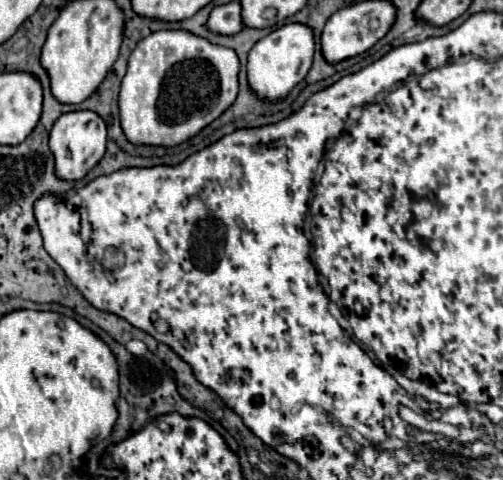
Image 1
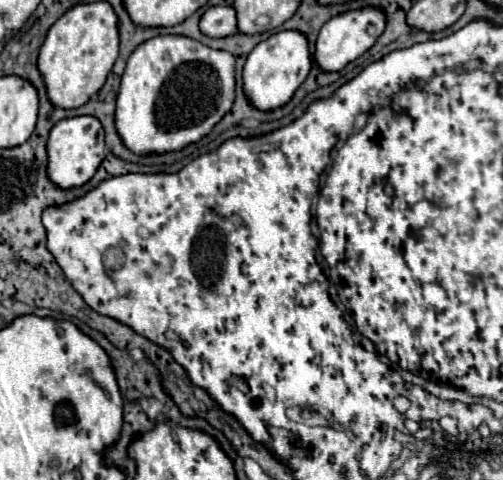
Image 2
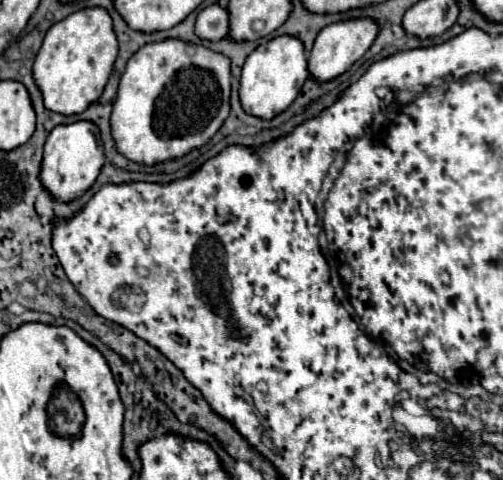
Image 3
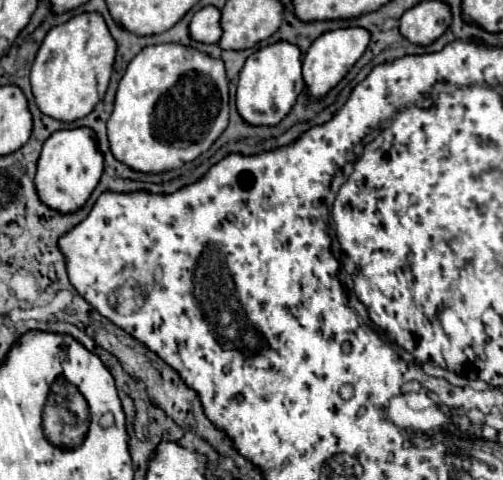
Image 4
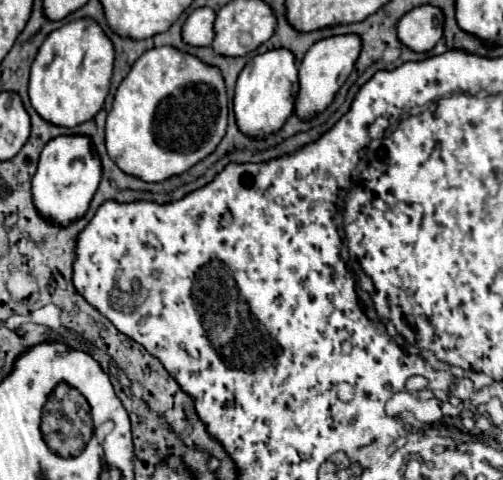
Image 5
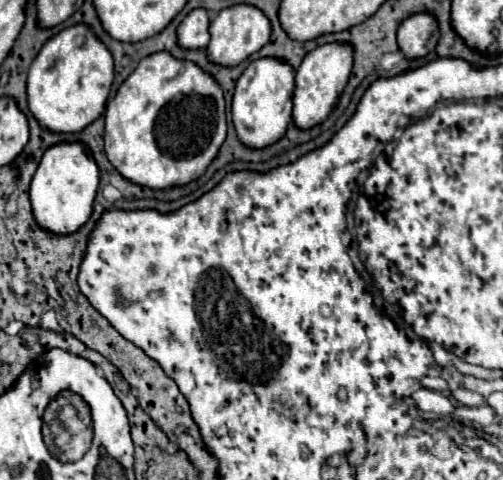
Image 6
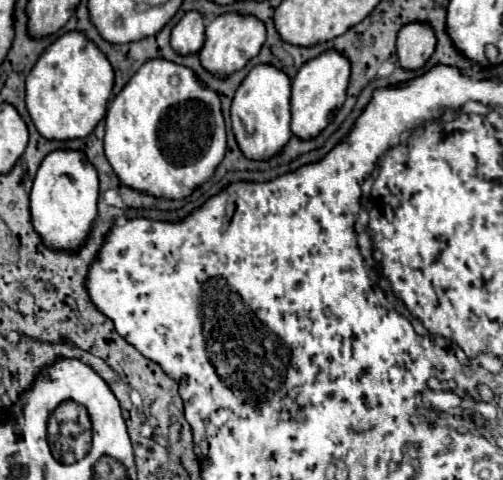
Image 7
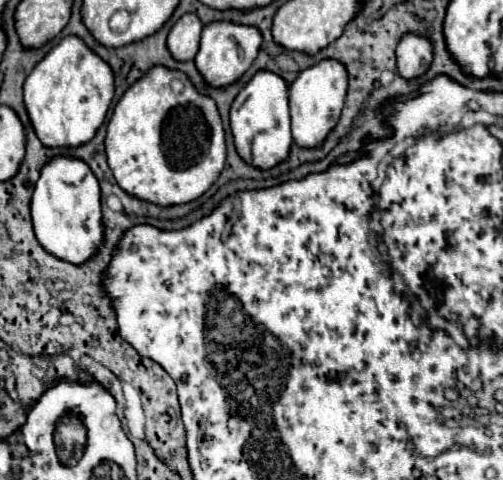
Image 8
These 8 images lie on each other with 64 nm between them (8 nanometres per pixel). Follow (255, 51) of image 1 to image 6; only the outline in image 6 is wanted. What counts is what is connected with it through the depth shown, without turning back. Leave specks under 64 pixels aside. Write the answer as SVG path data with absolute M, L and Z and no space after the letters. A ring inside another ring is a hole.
M258 58L244 70L232 98L232 124L246 148L260 150L284 138L292 120L292 94L294 70L288 64L274 58Z

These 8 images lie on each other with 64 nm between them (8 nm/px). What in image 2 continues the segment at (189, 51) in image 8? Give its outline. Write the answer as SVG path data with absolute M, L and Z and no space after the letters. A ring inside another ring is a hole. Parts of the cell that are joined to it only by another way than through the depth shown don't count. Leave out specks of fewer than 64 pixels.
M210 6L200 18L200 30L210 38L236 34L236 12L232 6Z

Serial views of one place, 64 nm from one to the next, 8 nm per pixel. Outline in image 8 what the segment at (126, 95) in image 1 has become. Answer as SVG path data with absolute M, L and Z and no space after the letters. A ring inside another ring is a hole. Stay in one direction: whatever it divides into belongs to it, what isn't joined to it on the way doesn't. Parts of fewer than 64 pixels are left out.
M154 66L116 104L106 132L106 156L126 194L158 206L188 204L218 180L226 162L224 130L216 104L198 94L186 74Z

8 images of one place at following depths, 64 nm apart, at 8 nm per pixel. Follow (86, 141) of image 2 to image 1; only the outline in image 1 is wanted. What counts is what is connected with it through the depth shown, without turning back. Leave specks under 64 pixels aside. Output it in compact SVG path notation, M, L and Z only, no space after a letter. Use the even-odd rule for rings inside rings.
M80 110L60 116L50 132L50 152L54 154L54 174L62 180L82 180L106 152L106 124L96 112Z

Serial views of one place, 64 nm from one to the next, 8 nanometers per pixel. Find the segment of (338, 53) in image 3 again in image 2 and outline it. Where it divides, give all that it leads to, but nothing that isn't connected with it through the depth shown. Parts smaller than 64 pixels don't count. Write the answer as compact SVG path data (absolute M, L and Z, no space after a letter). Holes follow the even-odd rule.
M366 8L366 10L352 10L346 14L340 14L332 20L328 20L316 40L316 52L314 52L314 62L322 72L338 72L346 64L354 62L358 56L362 56L372 44L378 40L378 36L384 32L384 14L376 8Z

